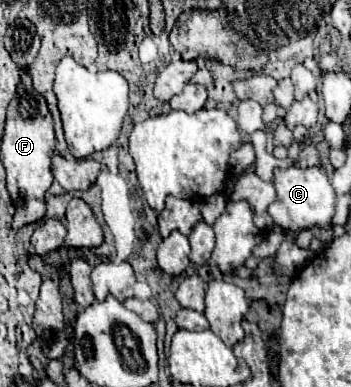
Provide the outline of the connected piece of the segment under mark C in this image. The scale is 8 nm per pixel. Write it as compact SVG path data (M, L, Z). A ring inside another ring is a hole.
M291 165L287 169L277 169L273 183L277 189L277 201L269 207L269 215L273 217L275 225L289 233L299 233L313 227L331 227L331 219L335 215L335 191L327 179L327 173L321 167L301 169L297 165Z

